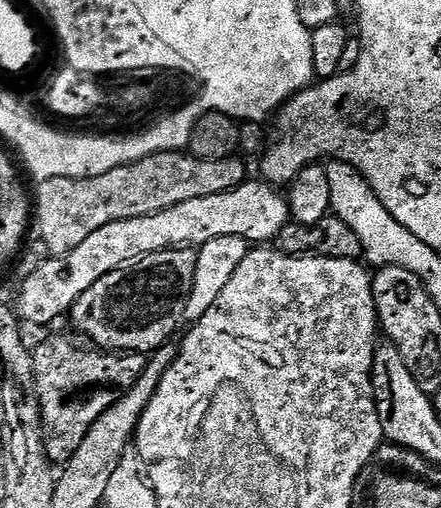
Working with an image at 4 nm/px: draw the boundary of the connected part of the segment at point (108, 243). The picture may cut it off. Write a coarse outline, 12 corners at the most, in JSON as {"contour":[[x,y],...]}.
{"contour":[[275,185],[100,226],[24,277],[17,315],[54,320],[106,272],[163,248],[291,223]]}

